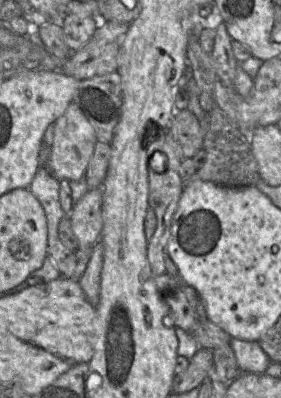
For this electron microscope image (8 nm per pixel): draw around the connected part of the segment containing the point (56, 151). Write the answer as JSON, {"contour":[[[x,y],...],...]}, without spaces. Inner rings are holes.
{"contour":[[[71,102],[66,111],[54,122],[54,135],[48,170],[58,180],[78,181],[85,177],[97,142],[96,133],[79,107]]]}

